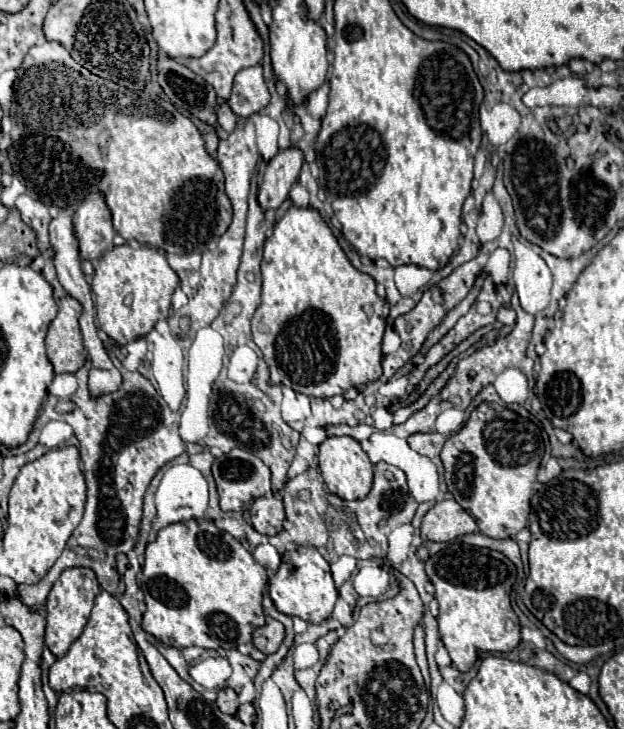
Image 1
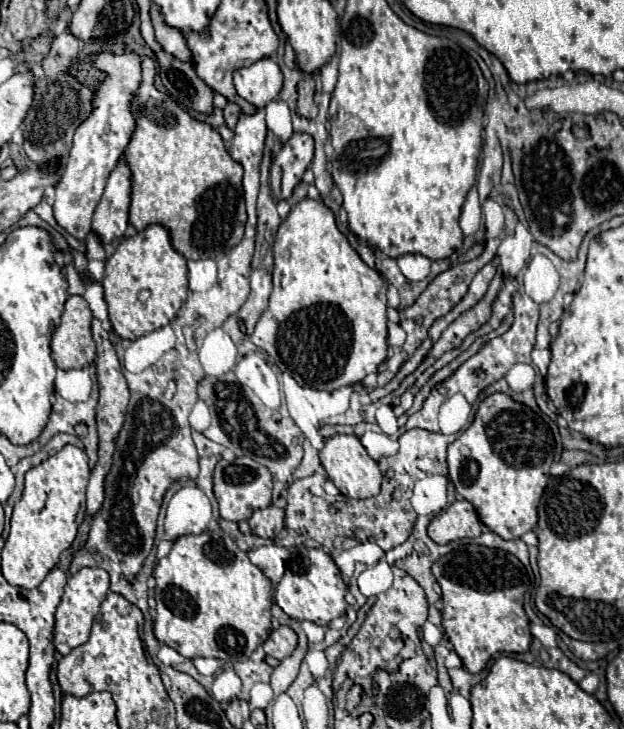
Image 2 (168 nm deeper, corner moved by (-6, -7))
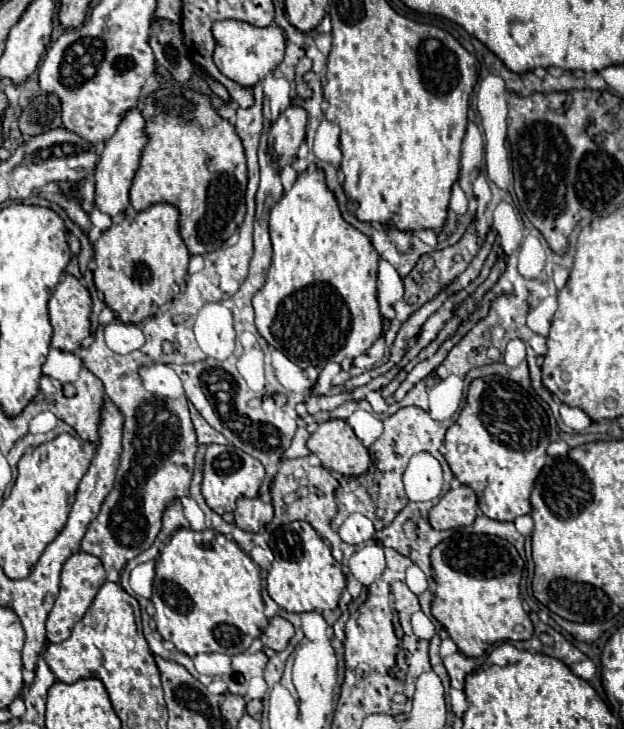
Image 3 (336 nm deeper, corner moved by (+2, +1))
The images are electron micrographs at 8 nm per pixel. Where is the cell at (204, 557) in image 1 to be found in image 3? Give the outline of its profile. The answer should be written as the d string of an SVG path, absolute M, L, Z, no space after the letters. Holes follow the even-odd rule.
M180 529L172 535L170 543L160 553L160 563L156 563L154 577L154 595L152 603L156 607L154 621L156 629L164 641L172 641L178 651L194 657L198 653L226 653L238 655L244 653L250 643L262 635L268 627L268 619L264 615L264 601L260 595L262 577L260 567L234 543L224 535L214 531L192 531Z

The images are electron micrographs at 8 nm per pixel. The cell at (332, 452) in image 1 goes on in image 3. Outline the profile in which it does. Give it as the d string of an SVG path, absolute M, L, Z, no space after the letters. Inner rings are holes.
M342 419L320 423L306 445L314 455L318 455L322 467L328 471L334 469L342 475L362 475L370 467L368 449Z

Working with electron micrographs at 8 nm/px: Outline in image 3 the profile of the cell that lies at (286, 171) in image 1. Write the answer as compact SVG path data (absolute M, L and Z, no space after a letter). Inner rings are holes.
M290 105L272 125L274 137L274 153L278 157L278 165L290 165L296 157L296 151L306 135L306 119L308 113L300 105Z

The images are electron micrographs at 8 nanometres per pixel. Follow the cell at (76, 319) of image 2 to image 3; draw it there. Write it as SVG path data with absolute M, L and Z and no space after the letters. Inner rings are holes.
M64 275L48 301L48 311L54 327L52 347L76 351L90 335L90 291L74 275Z

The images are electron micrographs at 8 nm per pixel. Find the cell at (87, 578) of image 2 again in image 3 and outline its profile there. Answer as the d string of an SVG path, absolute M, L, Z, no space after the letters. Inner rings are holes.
M78 551L78 553L68 557L68 561L62 567L60 595L58 595L58 599L56 599L52 611L48 613L48 619L46 619L46 637L50 643L62 643L64 639L70 637L72 627L84 617L86 609L90 607L94 595L104 585L104 581L106 581L106 573L104 573L102 561L98 557L84 553L84 551Z

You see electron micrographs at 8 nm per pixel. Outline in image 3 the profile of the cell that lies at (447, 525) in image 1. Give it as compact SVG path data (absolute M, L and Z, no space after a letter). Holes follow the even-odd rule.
M460 485L458 489L450 489L432 509L430 509L430 525L434 529L454 529L472 525L478 513L476 493Z

